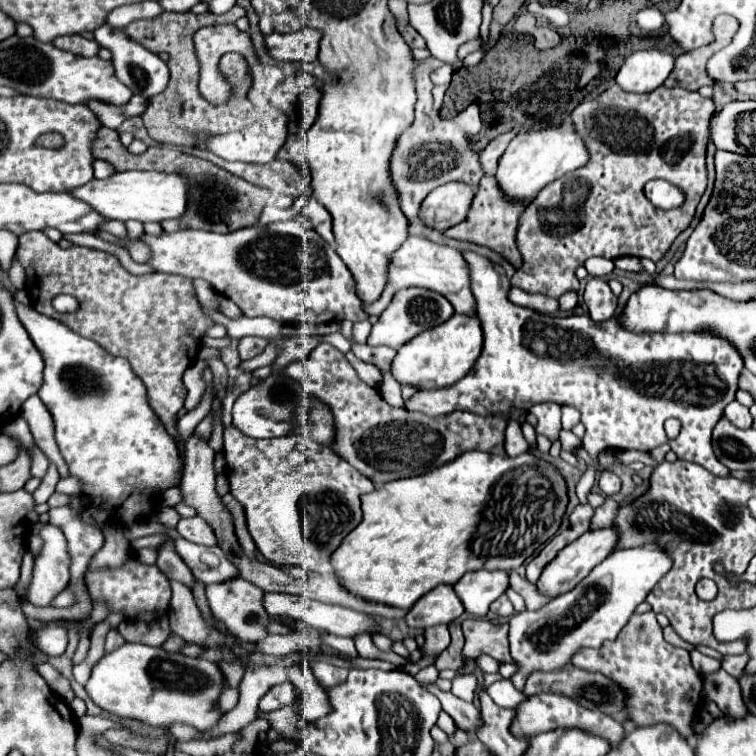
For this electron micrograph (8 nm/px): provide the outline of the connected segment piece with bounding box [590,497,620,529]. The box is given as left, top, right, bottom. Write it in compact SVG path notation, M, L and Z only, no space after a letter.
M606 497L606 503L596 509L596 513L592 517L592 527L590 529L610 527L614 523L614 515L618 515L618 507L620 507L618 501L614 501L612 497Z

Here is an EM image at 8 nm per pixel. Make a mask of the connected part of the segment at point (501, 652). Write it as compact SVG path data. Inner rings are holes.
M470 617L462 621L462 631L466 637L464 645L466 659L478 659L480 655L490 655L500 663L512 663L506 625L494 625L488 619Z

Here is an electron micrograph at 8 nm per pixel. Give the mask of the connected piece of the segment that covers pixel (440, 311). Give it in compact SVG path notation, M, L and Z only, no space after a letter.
M408 287L408 289L396 291L390 305L382 311L380 321L372 327L368 345L386 345L392 349L400 349L406 341L410 341L418 333L448 321L452 315L454 315L454 307L450 305L450 301L436 291L420 289L420 287Z

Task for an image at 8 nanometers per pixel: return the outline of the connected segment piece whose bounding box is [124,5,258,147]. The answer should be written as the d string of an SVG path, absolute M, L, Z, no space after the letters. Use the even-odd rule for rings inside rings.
M234 5L228 13L222 13L222 15L216 15L216 13L196 15L190 11L188 13L160 13L154 19L138 19L124 27L126 37L142 43L142 47L146 47L148 51L168 53L168 69L170 69L168 87L160 95L150 99L146 105L146 111L142 113L144 125L151 138L161 144L197 147L198 138L202 134L210 137L210 135L240 131L258 119L256 107L246 99L246 93L252 85L249 68L245 59L237 53L223 55L219 63L221 72L234 89L234 95L226 105L218 105L218 107L210 105L198 91L200 63L198 63L196 51L194 51L194 41L192 41L194 33L202 27L216 25L216 23L236 23L244 15L246 15L246 11L238 5Z

